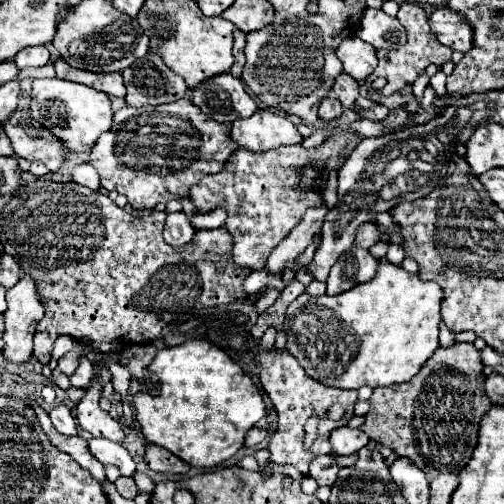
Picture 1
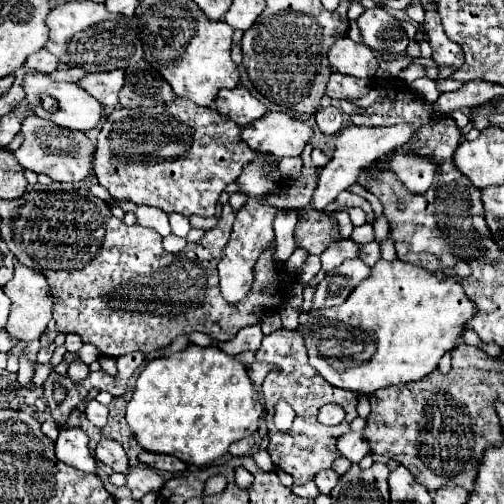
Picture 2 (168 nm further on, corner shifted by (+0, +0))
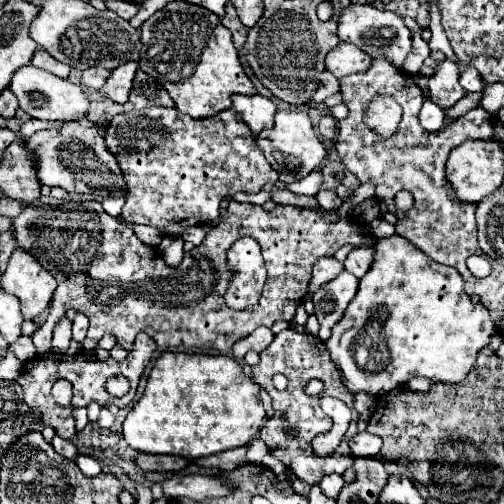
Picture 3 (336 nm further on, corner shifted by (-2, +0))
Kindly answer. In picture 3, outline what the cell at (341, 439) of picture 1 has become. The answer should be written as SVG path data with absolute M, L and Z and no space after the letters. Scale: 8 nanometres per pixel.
M357 432L351 440L349 440L349 448L351 448L351 454L353 456L377 456L379 450L381 450L381 438L379 436L373 436L369 432Z

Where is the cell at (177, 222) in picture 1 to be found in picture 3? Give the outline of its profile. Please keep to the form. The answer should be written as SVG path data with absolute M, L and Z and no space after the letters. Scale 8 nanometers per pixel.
M165 236L159 244L159 254L163 254L163 260L171 266L179 264L183 260L183 238L179 236Z

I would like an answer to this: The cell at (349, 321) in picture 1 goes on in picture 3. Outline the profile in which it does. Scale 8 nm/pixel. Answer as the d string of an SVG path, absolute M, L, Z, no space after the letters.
M393 234L377 242L373 266L361 278L359 290L343 318L331 328L325 346L333 364L341 372L341 382L353 394L367 392L379 396L417 376L451 384L461 382L473 368L477 352L489 344L493 334L495 326L489 310L483 304L471 302L469 294L463 290L461 274L451 266L427 258L411 242Z

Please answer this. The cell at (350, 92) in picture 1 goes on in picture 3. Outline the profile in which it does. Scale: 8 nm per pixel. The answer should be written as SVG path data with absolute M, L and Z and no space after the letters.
M327 70L323 74L319 74L319 88L317 88L313 100L315 102L323 102L327 96L337 94L337 92L339 92L339 80Z

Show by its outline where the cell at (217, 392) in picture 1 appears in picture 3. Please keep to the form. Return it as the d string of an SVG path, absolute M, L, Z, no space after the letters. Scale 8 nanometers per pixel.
M163 352L149 372L143 396L131 408L123 422L123 438L139 452L179 454L189 460L211 456L235 446L249 444L264 425L266 411L259 400L259 388L245 374L235 358L217 354Z

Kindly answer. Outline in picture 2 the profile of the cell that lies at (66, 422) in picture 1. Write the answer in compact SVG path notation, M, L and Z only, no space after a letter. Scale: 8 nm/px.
M81 428L61 430L59 438L55 440L55 452L61 462L83 472L95 472L97 468L97 460L91 456L87 446L87 434Z

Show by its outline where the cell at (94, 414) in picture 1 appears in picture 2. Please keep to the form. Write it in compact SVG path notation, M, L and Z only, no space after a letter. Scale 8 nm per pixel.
M103 438L97 448L95 448L95 458L99 462L103 462L105 466L109 466L113 472L121 472L121 474L127 474L129 472L129 460L127 460L127 454L123 450L123 446L115 440L107 440Z

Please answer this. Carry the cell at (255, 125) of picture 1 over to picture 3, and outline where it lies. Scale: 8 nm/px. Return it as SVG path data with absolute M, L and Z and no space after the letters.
M279 110L275 114L275 126L259 132L255 136L255 144L279 174L289 174L297 180L305 178L309 172L319 168L327 156L327 150L319 140L319 136L315 134L309 116L297 110Z

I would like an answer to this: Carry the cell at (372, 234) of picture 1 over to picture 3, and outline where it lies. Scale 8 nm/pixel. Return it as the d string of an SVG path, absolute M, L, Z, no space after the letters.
M335 256L319 258L319 262L313 266L313 276L311 276L311 282L309 282L309 294L319 290L319 286L323 282L329 282L331 278L335 278L341 272L343 272L343 262L339 262Z

